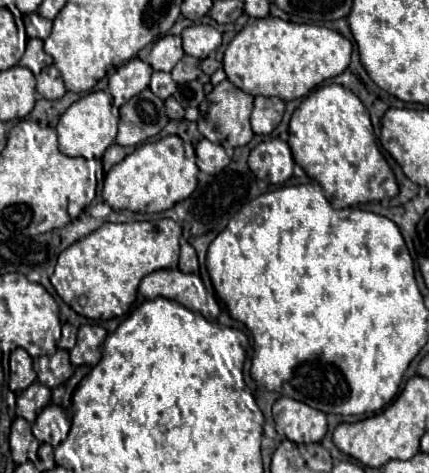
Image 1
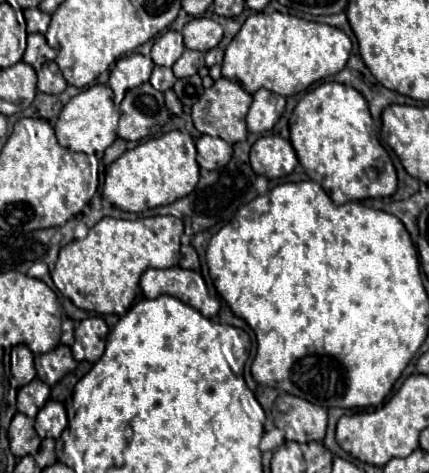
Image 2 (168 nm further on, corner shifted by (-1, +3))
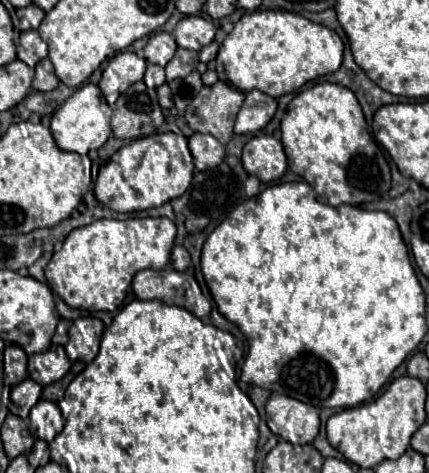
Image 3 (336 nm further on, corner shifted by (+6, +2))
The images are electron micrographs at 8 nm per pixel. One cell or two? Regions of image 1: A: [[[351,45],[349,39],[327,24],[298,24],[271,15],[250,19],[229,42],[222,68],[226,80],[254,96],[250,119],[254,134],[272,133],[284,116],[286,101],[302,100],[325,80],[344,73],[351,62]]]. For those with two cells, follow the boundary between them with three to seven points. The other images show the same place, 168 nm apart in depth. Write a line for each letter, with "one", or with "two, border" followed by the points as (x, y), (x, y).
A: two, border (254, 97), (257, 94), (275, 96), (284, 102)

